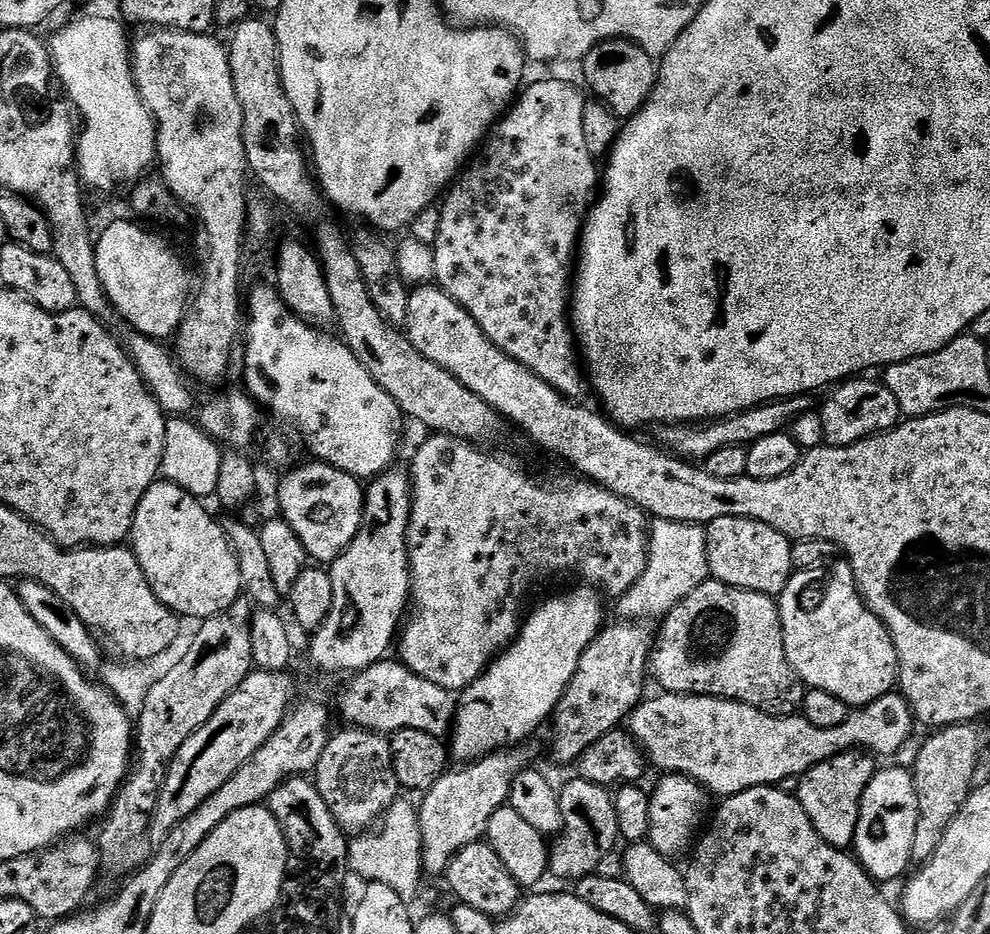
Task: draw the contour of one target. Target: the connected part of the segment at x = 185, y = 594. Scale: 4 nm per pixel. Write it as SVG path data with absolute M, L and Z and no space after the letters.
M165 478L157 479L148 487L146 494L142 494L142 502L138 502L130 533L130 547L158 599L177 616L197 616L197 621L203 622L209 616L226 610L241 596L242 589L238 562L228 545L228 535L224 533L221 521L216 521L200 504L203 503L178 484Z

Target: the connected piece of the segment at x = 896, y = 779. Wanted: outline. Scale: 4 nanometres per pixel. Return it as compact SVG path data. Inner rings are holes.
M881 767L873 774L862 794L854 855L864 871L877 882L896 880L900 875L903 877L909 871L908 864L913 861L912 846L918 818L918 798L912 777L913 773L909 769L907 772L904 768Z

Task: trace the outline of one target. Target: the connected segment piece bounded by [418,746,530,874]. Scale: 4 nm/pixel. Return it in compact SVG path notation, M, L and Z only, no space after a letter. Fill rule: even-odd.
M512 746L507 750L492 752L480 760L456 766L456 769L453 767L445 771L444 775L438 778L438 782L434 782L434 786L423 793L424 801L418 804L418 811L420 814L420 859L425 873L447 873L448 864L451 863L457 852L476 841L485 839L490 818L494 818L499 808L507 805L510 786L514 778L523 768L529 767L530 760L522 749L523 747L520 746Z

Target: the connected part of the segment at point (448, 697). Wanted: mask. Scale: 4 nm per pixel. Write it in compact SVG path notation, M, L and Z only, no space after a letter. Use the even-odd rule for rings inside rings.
M392 658L372 664L351 677L348 688L340 692L340 712L353 728L391 734L403 728L422 730L443 737L454 720L454 696L442 686L415 676L407 666Z

